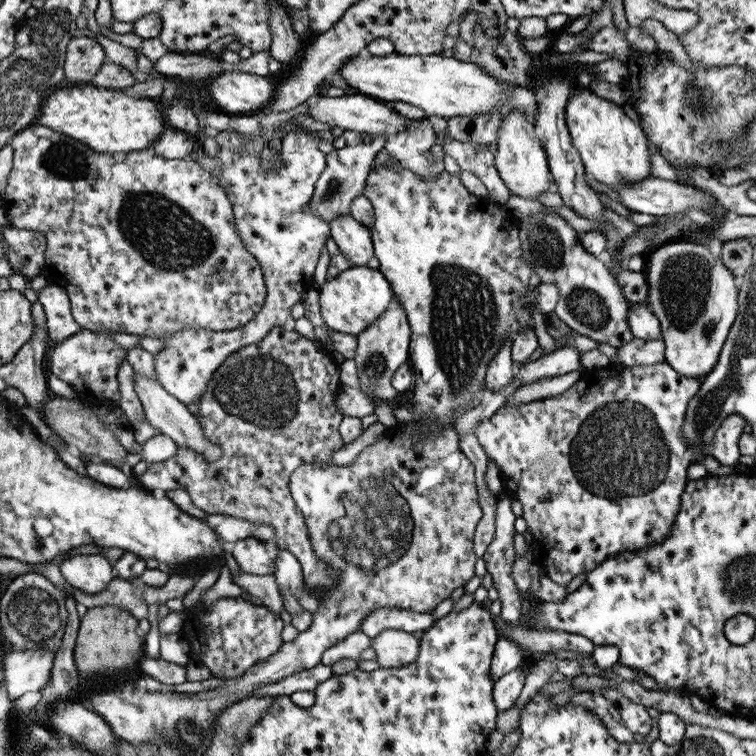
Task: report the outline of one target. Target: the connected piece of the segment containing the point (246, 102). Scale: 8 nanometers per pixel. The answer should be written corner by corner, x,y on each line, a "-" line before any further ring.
232,71
210,81
212,98
227,114
258,113
272,98
274,86
266,77
246,71

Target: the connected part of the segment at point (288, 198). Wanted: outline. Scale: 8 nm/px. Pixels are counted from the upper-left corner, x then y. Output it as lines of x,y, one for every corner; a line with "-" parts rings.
302,128
302,132
290,132
281,139
280,167
266,166
266,158
262,154
254,154
254,150
224,149
219,147
218,153
212,158
205,151
201,140
196,138
196,143
190,151
190,156
186,160
201,163
202,167
208,170
209,174
214,174
215,178
222,182
222,188
226,194
230,194
230,202
233,202
234,214
237,217
237,232
241,235
242,242
249,249
250,254
261,265
262,274
266,280
266,301
262,310
252,321
240,328
234,330
214,331
212,329
184,329
166,333
162,335
162,349
154,354
154,371
157,382
166,390
166,393
172,394
184,405
198,403
205,393
206,386
213,379
222,362
226,361
232,353
264,340
274,326
288,326
292,323
292,307
301,301
303,294
310,289
316,288
314,281
314,270
318,264
319,256
326,240
331,236
331,230
328,222
324,221
318,211
310,211
308,206
314,196
314,186
320,179
326,166
326,155
320,151
317,146
319,134
312,132
307,128

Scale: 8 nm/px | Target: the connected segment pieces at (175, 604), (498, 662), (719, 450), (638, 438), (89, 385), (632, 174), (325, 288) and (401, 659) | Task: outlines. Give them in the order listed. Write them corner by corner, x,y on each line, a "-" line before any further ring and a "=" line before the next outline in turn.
171,574
171,577
168,578
164,586
158,588
143,585
139,580
134,578
132,578
132,580
128,578
126,581
130,581
130,583
134,583
134,585
140,587
140,591
142,591
142,595
144,595
144,599
146,599
144,603
148,603
148,606
158,602
166,605
169,610
178,610
178,608
182,606
184,596
186,596
196,584
194,578
178,574
=
500,637
495,646
495,654
490,664
492,679
496,682
508,672
520,667
520,663
526,659
528,652
518,643
510,641
506,637
=
742,416
725,417
722,426
715,433
713,442
705,444
701,450
717,459
720,464
735,467
742,456
739,452
739,441
746,425
746,420
=
666,361
646,366
610,365
606,368
606,376
602,375
602,378
600,377
598,380
584,376
563,394
534,400
519,406
503,405
493,416
476,423
474,433
488,458
499,466
505,479
504,491
513,494
522,503
524,513
521,518
524,518
528,530
532,532
533,547
544,550
540,566
550,579
562,586
568,586
578,574
589,573
601,562
622,553
622,551
648,548
648,545
663,543
664,539
668,537
670,527
676,516
679,515
681,494
684,492
688,478
688,466
694,462
694,459
699,458
699,452
689,448
689,442
683,436
682,426
685,424
690,400
696,397
696,393
701,390
704,382
705,376
704,378
689,378
689,376
684,376
673,370
=
83,329
51,347
47,354
49,369
68,383
77,393
77,401
86,406
119,405
122,399
117,378
120,363
126,360
127,350
118,346
110,334
=
576,87
564,112
572,144
580,153
585,173
610,188
651,177
646,133
624,113
621,105
596,95
588,87
=
358,266
346,269
324,282
318,288
320,292
321,315
328,328
346,334
358,336
374,319
380,317
382,311
390,305
394,298
392,285
379,270
=
383,630
372,639
376,660
384,668
413,663
419,654
419,640
403,630

